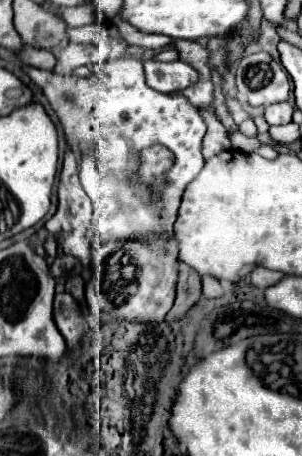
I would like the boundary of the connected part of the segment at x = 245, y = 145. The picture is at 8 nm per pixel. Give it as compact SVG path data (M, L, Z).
M233 132L233 134L231 134L231 140L233 140L233 148L235 148L235 150L241 150L241 152L255 152L257 148L265 146L261 140L249 138L249 136L241 134L241 132Z

